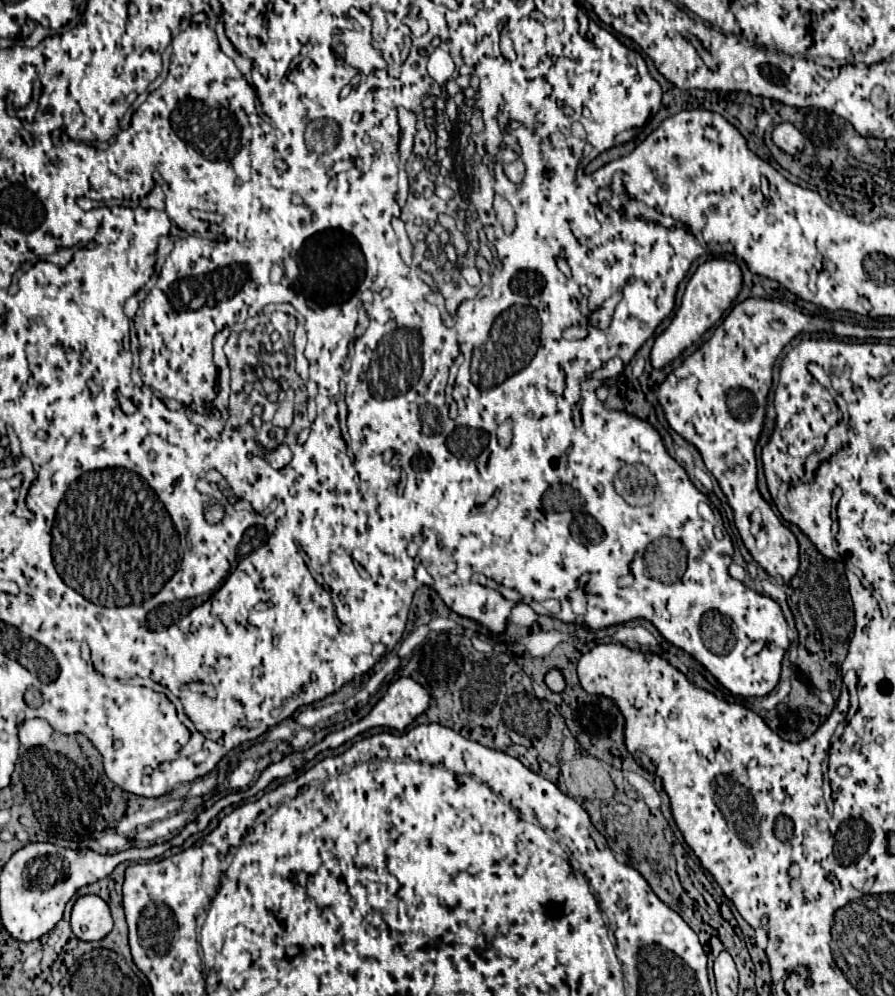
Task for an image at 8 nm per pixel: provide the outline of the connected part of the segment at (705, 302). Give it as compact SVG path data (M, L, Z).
M709 259L703 265L697 267L695 275L689 279L683 301L679 311L675 313L671 325L655 339L655 345L651 349L651 365L655 369L661 369L669 365L673 359L677 359L685 349L689 349L695 341L701 339L705 331L709 331L717 321L723 319L723 315L731 309L731 303L741 291L741 269L737 263L727 259Z

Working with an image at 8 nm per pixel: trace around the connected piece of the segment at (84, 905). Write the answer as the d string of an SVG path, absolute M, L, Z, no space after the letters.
M83 895L71 911L71 929L83 941L101 941L113 927L109 905L99 895Z

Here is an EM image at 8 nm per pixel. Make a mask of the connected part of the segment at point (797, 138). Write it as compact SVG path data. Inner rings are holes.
M781 123L781 125L775 127L775 131L773 131L773 143L777 147L781 147L785 153L791 153L791 155L801 153L803 147L805 147L803 135L791 123Z

